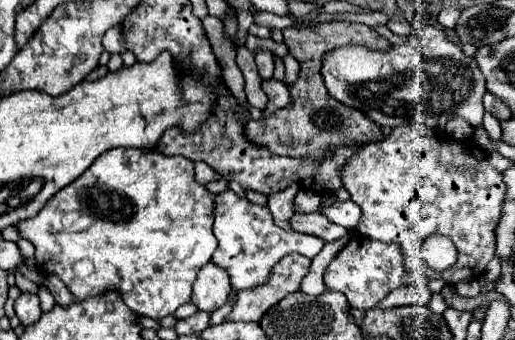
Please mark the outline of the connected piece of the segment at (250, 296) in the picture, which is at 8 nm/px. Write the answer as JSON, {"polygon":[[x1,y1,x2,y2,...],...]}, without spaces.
{"polygon":[[298,253,286,255,276,267,268,283,240,291,234,297,232,311,226,315,224,321,254,321,258,323,262,315,276,305,280,299,284,299,288,293,298,291,298,285,302,277,308,273,310,259,302,257]]}

